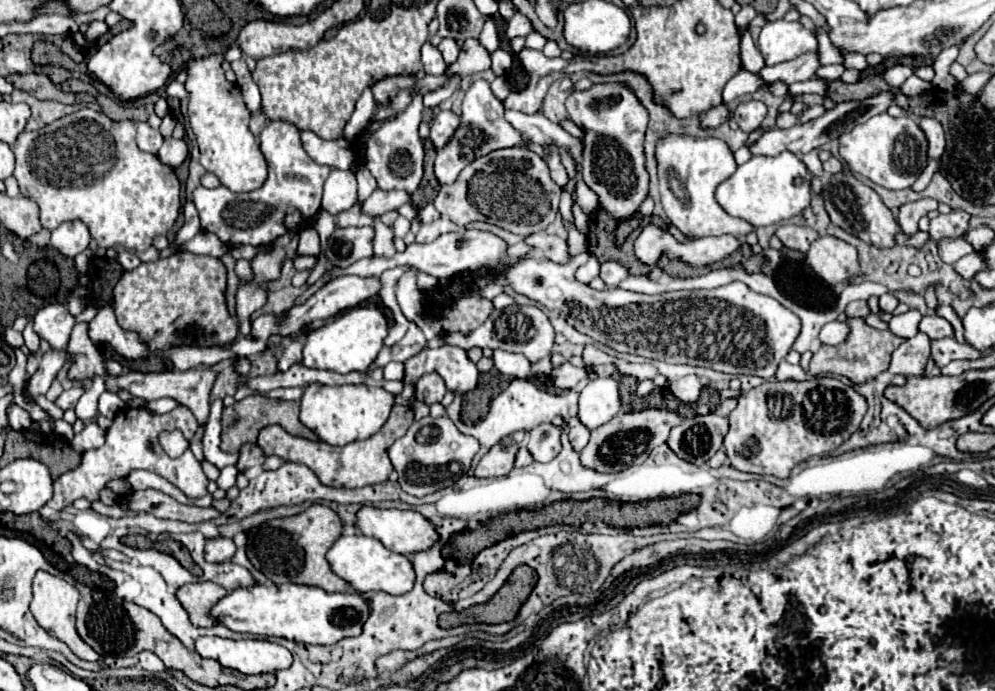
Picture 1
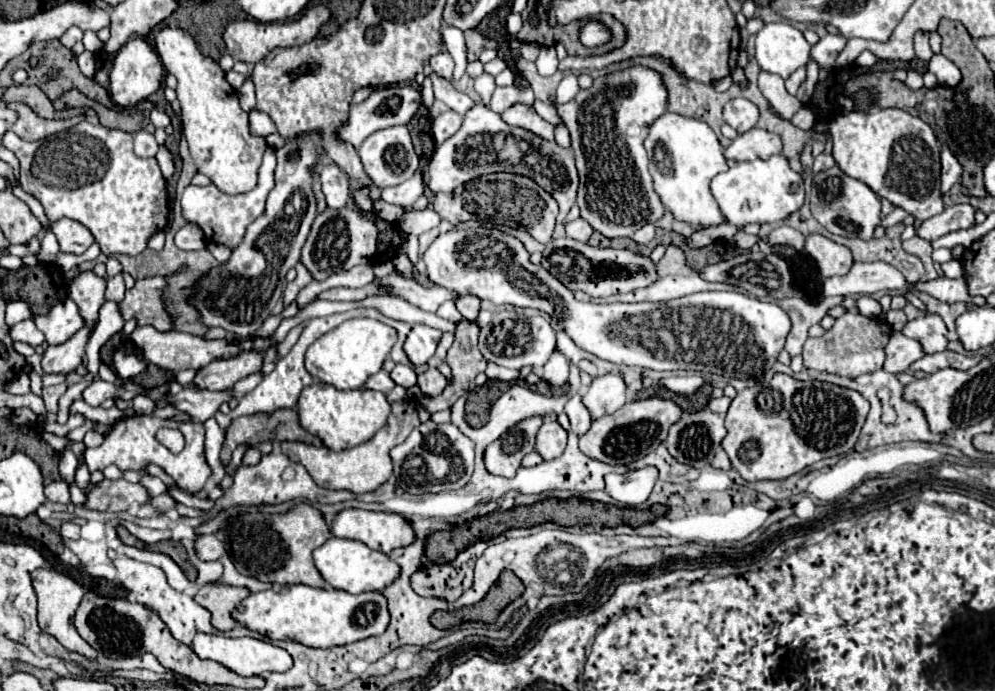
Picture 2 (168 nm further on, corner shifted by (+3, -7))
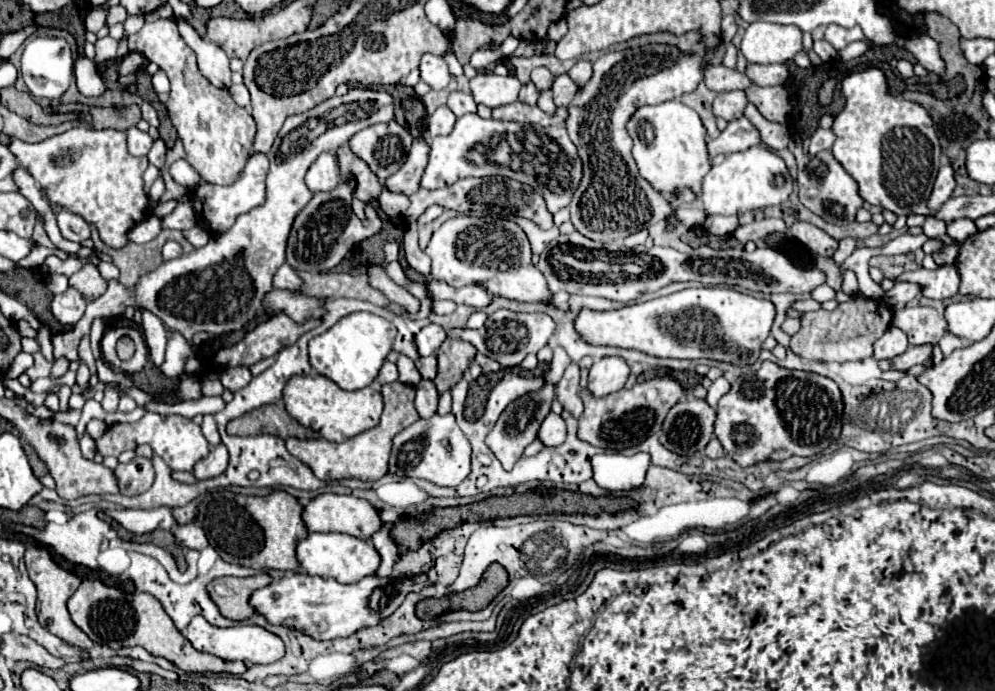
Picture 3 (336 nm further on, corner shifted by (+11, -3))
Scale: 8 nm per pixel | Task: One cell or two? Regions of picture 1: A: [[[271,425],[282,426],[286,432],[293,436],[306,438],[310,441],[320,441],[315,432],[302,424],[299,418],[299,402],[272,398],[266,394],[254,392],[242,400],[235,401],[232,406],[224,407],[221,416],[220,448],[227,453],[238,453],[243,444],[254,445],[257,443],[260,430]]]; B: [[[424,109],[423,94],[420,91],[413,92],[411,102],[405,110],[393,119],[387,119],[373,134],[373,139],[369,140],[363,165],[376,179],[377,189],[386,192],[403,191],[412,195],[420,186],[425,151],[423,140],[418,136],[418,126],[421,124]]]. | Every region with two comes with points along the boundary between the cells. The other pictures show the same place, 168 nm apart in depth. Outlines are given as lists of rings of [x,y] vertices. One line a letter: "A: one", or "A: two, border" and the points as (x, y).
A: one
B: one

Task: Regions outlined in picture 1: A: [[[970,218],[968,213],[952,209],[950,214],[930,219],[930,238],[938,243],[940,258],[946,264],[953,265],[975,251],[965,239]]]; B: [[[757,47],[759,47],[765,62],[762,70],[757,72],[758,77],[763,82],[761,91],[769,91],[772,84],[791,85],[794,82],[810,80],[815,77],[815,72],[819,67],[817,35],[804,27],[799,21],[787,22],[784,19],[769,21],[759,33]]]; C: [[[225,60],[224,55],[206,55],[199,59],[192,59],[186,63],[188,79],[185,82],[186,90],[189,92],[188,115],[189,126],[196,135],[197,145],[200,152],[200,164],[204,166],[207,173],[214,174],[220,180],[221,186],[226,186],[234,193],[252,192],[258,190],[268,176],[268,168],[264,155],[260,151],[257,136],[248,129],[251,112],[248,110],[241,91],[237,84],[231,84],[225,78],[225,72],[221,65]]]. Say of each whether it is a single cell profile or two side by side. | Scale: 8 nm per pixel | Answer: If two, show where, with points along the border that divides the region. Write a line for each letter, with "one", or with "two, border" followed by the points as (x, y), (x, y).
A: two, border (964, 236), (944, 238), (937, 242)
B: two, border (817, 53), (802, 53), (792, 59), (787, 59), (773, 65), (765, 65)
C: one

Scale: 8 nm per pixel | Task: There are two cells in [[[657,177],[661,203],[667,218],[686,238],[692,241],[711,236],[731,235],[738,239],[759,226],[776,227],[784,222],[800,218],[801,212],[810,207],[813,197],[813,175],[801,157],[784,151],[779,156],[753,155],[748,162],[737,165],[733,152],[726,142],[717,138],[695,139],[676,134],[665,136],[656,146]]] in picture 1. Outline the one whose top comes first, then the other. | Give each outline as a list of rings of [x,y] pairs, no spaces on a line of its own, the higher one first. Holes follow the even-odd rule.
[[[676,134],[665,136],[656,146],[657,177],[661,203],[667,218],[692,241],[731,235],[738,239],[755,230],[752,224],[728,215],[715,198],[716,188],[729,180],[738,165],[726,142],[717,138],[695,139]]]
[[[784,151],[775,157],[753,155],[748,162],[738,165],[729,180],[719,184],[715,198],[728,215],[746,220],[758,231],[759,226],[776,227],[794,220],[792,216],[800,218],[801,212],[810,207],[812,181],[806,164],[792,152]]]

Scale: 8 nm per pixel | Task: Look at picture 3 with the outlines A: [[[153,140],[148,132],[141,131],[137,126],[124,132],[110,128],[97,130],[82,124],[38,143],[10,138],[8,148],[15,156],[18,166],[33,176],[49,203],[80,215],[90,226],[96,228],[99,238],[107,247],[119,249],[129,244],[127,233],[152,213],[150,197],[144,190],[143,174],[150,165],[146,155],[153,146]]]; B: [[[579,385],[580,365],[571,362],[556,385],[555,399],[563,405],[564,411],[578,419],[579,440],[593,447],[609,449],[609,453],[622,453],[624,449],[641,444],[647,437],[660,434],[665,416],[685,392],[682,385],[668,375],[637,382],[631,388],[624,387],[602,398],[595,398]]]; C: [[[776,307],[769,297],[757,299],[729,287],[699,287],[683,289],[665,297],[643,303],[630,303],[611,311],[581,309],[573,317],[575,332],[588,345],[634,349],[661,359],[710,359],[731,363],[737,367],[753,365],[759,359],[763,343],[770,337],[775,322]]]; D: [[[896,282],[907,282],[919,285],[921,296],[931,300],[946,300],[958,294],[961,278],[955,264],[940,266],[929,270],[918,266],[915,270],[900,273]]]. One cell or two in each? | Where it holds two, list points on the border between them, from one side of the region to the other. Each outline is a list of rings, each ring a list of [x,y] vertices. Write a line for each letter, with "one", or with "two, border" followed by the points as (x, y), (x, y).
A: two, border (126, 132), (126, 149), (135, 156), (145, 156)
B: two, border (582, 389), (580, 391), (580, 399), (583, 410), (578, 416), (578, 420)
C: one
D: one

